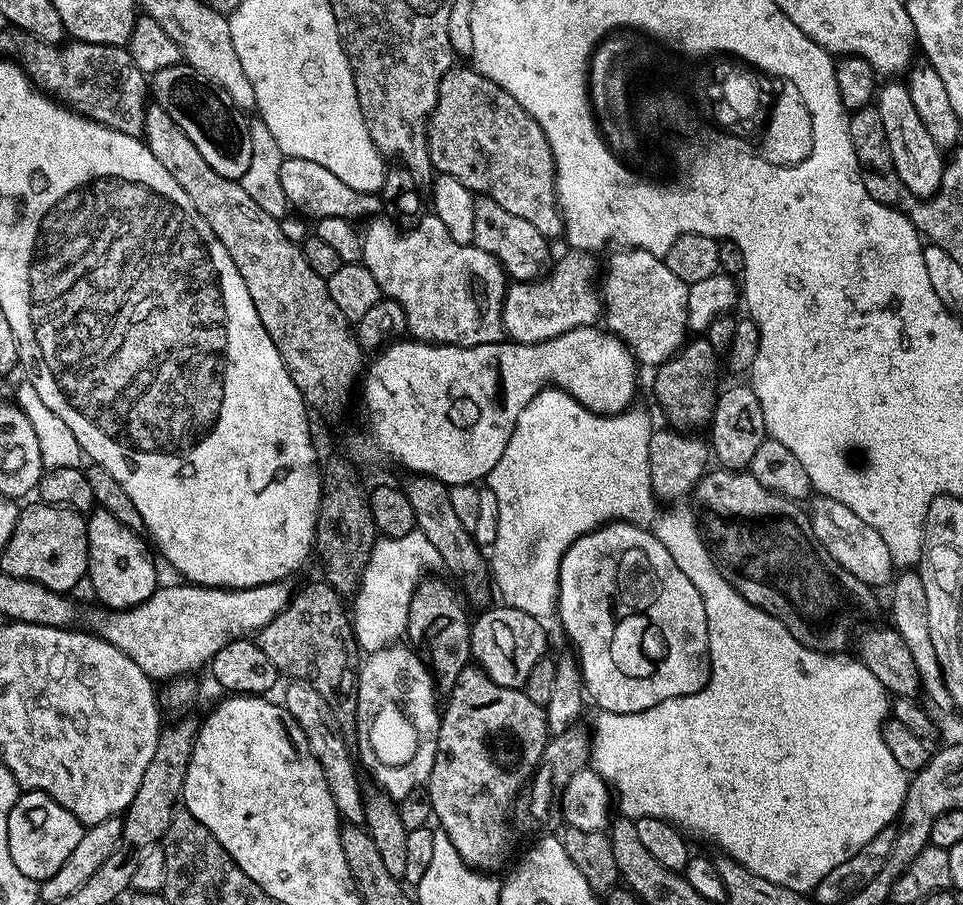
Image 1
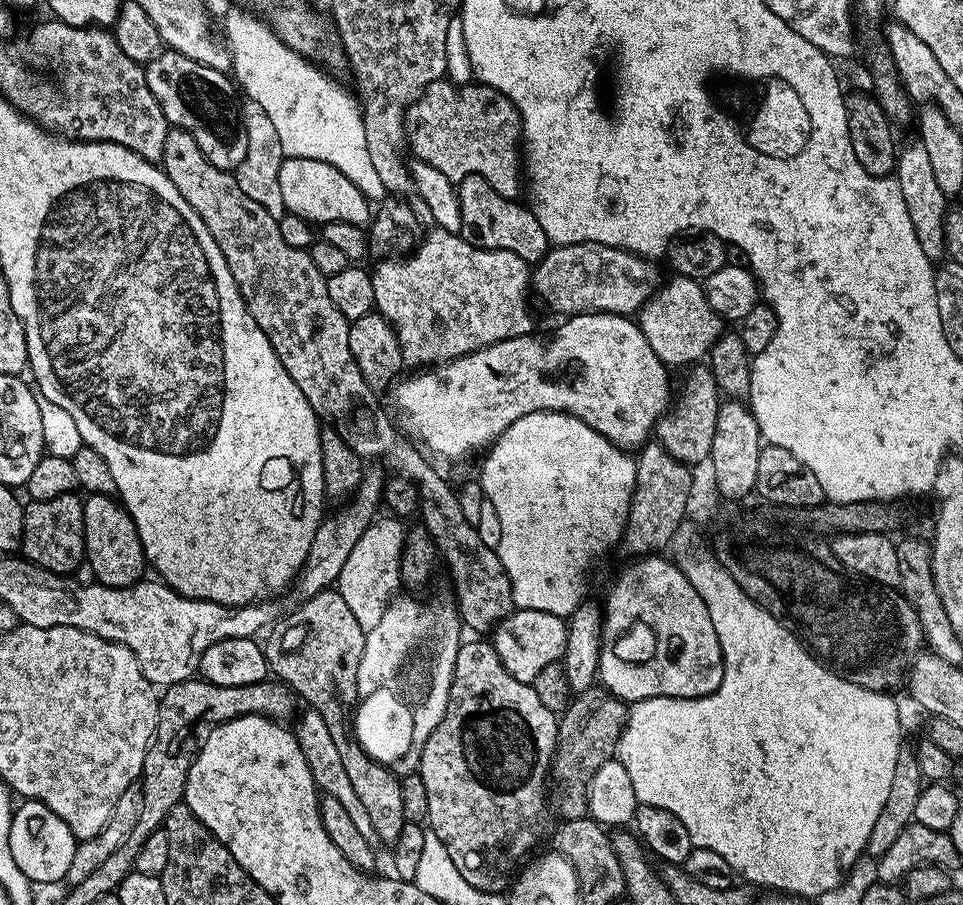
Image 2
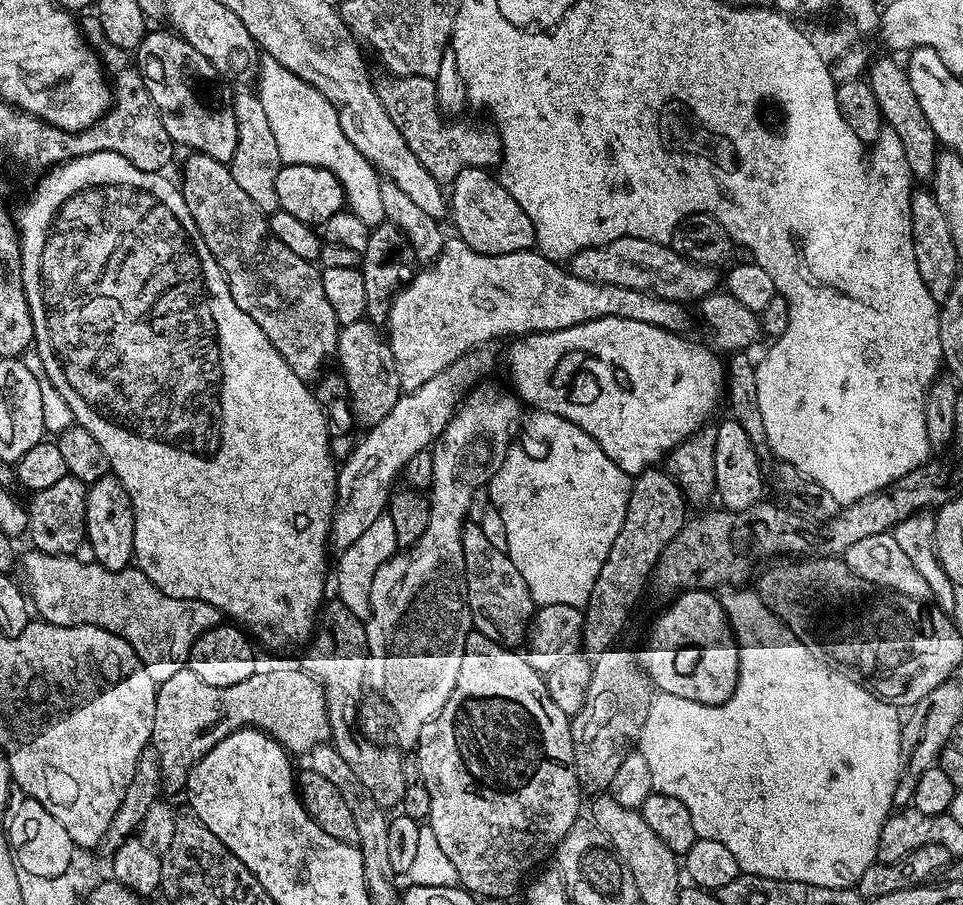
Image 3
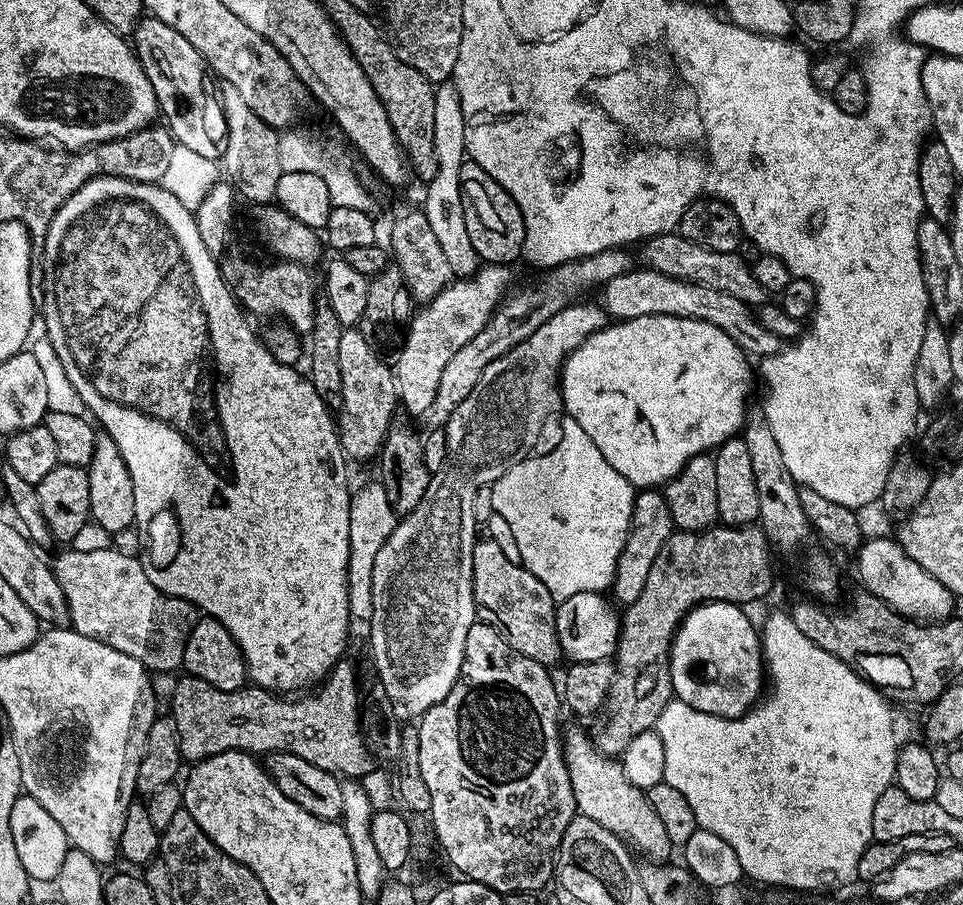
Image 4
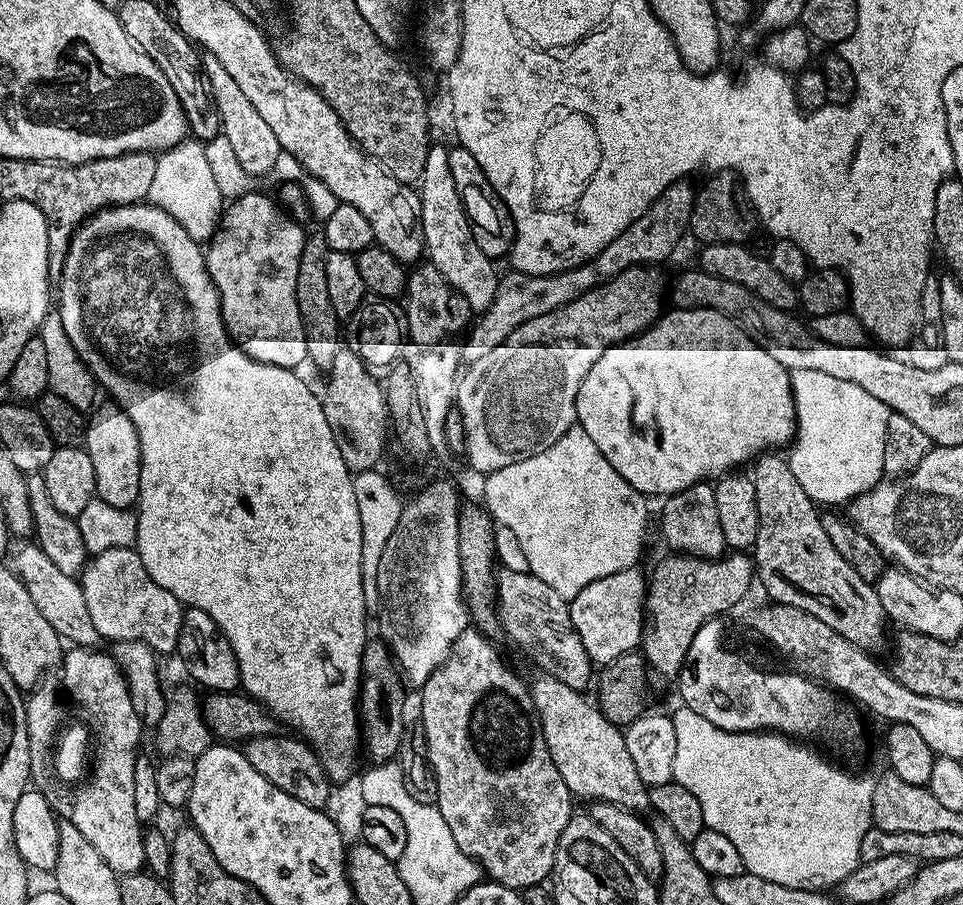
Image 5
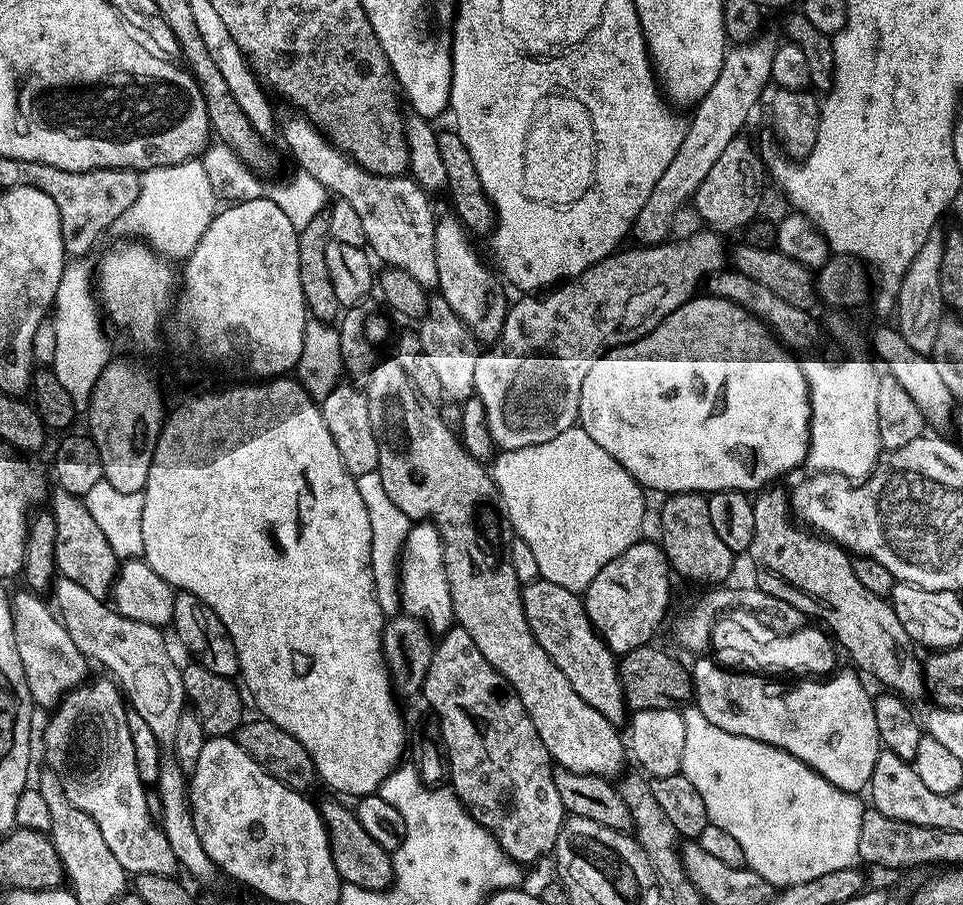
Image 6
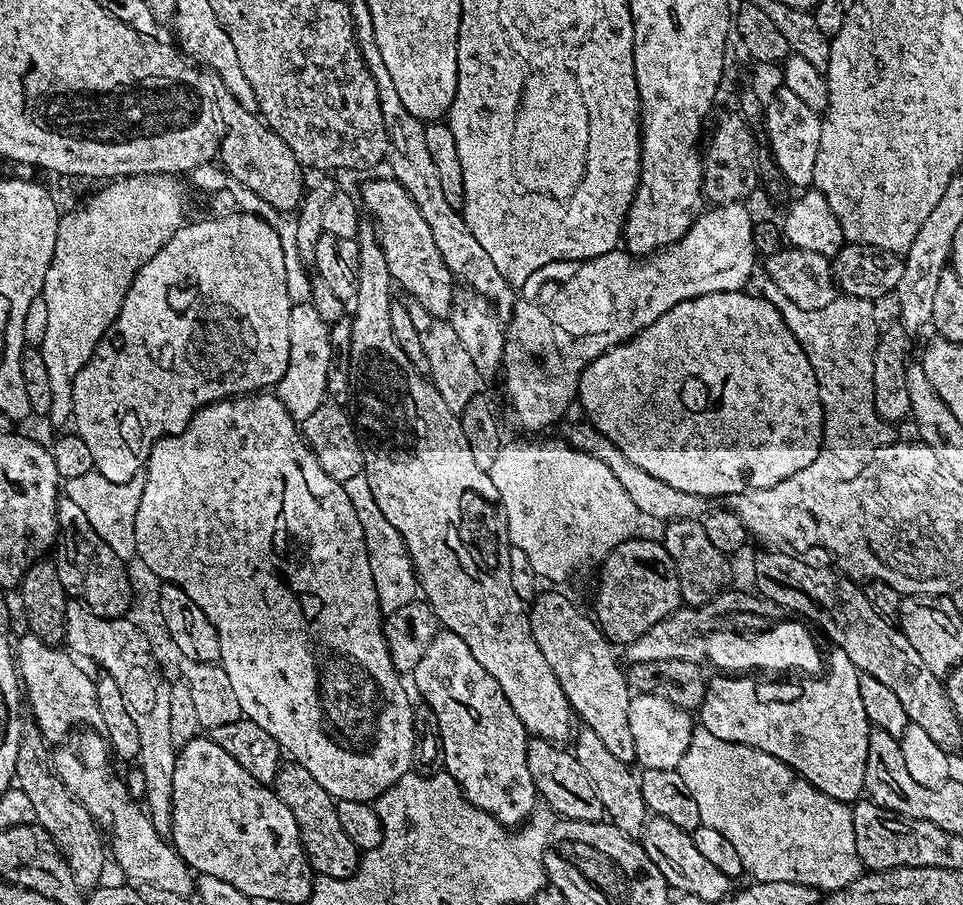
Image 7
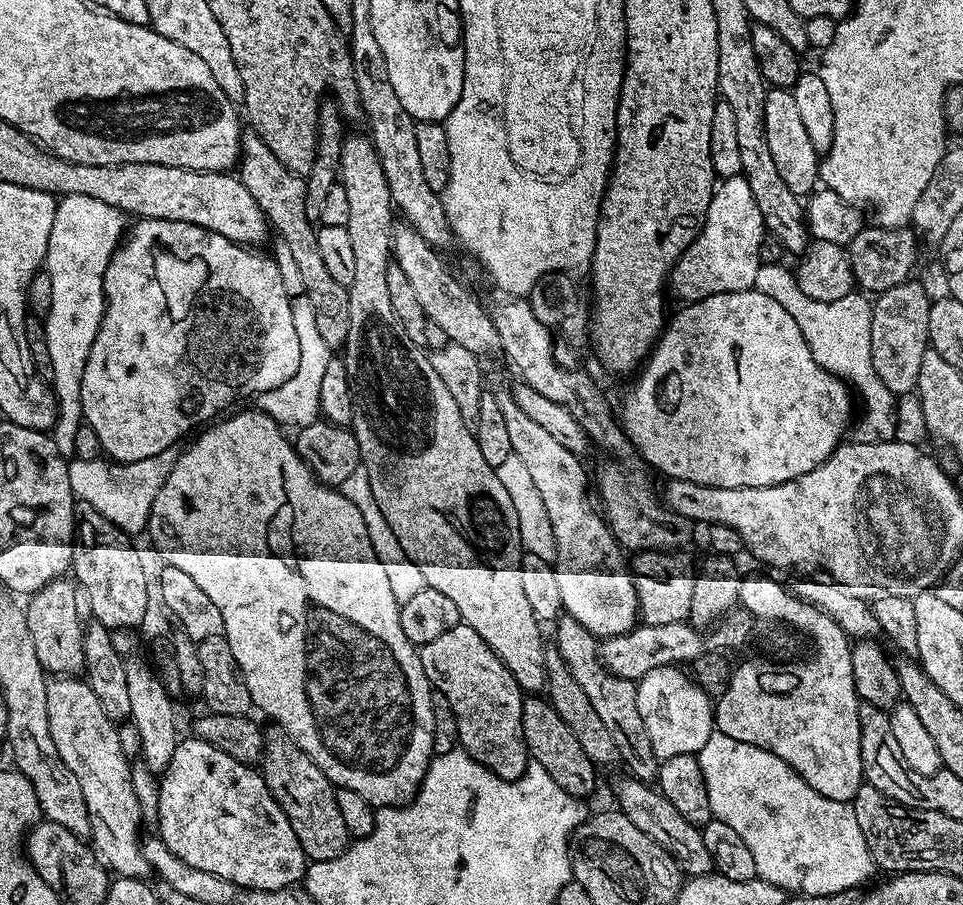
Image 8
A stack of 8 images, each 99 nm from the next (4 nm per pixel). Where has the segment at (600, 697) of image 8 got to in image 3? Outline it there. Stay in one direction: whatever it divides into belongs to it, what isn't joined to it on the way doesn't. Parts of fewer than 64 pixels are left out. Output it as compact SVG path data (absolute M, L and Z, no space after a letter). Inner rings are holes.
M465 523L462 530L462 554L468 591L468 609L472 611L472 627L485 634L494 633L495 639L505 646L520 646L530 632L534 615L532 595L518 574L518 566L510 562L507 551L493 546L479 524Z

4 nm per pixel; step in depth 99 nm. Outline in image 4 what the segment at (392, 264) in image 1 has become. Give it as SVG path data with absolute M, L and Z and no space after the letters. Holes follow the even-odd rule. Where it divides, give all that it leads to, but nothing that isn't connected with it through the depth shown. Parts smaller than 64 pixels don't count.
M503 264L481 266L467 278L453 279L448 287L427 301L424 308L413 315L403 337L404 345L394 359L396 374L396 390L399 403L412 416L423 417L434 402L434 394L438 394L438 382L442 378L442 370L446 370L446 362L486 326L486 322L496 312L506 293L509 291L509 269ZM640 266L618 278L612 278L599 289L598 296L600 296L599 307L617 321L633 320L643 316L694 318L702 322L710 322L718 326L718 330L730 334L730 338L734 338L736 345L749 357L767 358L782 348L780 337L770 334L770 330L766 330L760 324L757 313L738 298L730 294L722 294L722 290L710 290L710 286L670 278L666 274L654 271L653 268Z

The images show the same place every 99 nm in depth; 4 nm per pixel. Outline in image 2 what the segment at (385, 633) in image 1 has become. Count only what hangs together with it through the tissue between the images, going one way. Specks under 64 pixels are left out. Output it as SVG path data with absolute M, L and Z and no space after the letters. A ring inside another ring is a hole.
M384 514L373 519L371 526L358 538L354 550L346 557L346 563L342 566L342 574L338 574L335 589L342 594L346 606L354 614L358 626L362 626L365 634L378 626L379 619L386 610L386 606L401 591L400 559L404 549L406 528L397 517Z

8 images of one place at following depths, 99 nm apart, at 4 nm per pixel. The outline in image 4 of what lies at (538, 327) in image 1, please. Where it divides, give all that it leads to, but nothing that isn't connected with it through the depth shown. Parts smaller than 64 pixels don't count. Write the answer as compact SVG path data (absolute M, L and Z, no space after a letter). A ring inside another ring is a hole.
M666 232L663 236L654 236L643 241L640 252L643 267L666 274L670 278L689 280L702 286L710 286L710 290L722 290L722 294L730 294L743 304L759 306L769 299L770 294L752 277L752 265L747 264L736 252L719 252L706 250L706 246L698 246L676 232Z

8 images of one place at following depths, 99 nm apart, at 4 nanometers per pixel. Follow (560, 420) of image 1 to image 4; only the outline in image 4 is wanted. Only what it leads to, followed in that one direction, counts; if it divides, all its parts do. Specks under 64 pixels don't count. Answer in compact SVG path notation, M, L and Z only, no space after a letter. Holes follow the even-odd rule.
M565 419L562 424L562 435L555 441L555 444L556 449L553 452L548 452L545 456L536 454L520 464L516 464L510 470L506 470L506 474L502 474L502 478L498 478L495 484L491 485L492 511L495 515L506 518L510 531L514 533L514 542L518 542L520 563L532 571L534 578L538 578L551 590L553 597L563 598L583 592L607 593L613 587L615 570L625 542L626 502L624 506L624 495L630 492L630 485L626 478L622 478L622 474L618 474L618 470L614 470L614 466L610 466L610 462L606 462L606 458L602 458L602 450L598 450L598 446L594 446L594 442L590 442L586 430L582 430L582 426L578 426L578 422Z

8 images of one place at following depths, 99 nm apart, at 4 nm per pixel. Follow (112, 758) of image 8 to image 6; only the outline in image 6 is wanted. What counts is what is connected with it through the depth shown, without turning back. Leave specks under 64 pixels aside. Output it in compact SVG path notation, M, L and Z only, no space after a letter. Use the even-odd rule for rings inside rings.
M23 590L17 596L11 597L12 629L14 642L18 650L18 658L22 664L24 678L29 694L32 695L33 705L51 709L59 704L62 697L80 684L85 683L89 675L90 661L82 655L78 646L66 634L55 611L43 604L41 597L30 590Z

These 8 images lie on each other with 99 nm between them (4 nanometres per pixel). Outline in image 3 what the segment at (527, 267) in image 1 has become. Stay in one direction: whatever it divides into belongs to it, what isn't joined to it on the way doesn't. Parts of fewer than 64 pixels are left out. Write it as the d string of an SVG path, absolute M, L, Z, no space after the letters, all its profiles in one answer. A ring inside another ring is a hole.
M464 168L452 180L450 220L456 223L455 235L482 254L514 254L536 247L534 226L530 218L526 218L526 210L514 202L512 195L491 171L483 168Z

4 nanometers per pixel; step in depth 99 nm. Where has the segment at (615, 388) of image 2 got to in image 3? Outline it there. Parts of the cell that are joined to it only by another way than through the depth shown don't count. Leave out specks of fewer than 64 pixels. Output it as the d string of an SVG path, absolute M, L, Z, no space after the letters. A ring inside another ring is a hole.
M598 318L594 322L570 326L566 330L558 330L557 332L525 334L511 341L512 349L508 352L508 372L512 375L513 384L511 387L514 389L515 395L525 405L536 404L532 406L535 406L539 411L552 412L556 416L574 422L574 426L586 430L586 434L590 434L590 438L594 438L594 442L598 442L598 446L602 446L605 454L622 471L627 472L629 477L635 478L643 470L659 465L665 459L666 454L678 447L685 438L693 436L700 428L705 427L711 421L708 419L715 414L716 407L719 404L721 407L722 397L726 392L725 361L711 347L705 346L703 348L702 345L695 344L694 341L687 340L686 337L687 335L684 334L667 332L658 326L650 326L646 322L630 322L630 318Z

